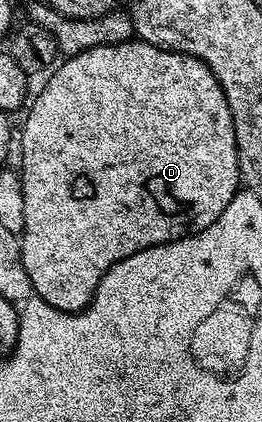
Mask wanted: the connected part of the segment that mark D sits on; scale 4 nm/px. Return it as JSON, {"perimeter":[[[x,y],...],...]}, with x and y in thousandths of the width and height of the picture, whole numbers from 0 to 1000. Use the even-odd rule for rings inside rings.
{"perimeter":[[[515,88],[477,102],[420,102],[324,116],[290,130],[252,133],[237,145],[240,152],[229,147],[176,180],[179,199],[153,211],[149,227],[115,237],[118,256],[115,244],[99,256],[107,263],[103,284],[88,291],[88,400],[80,398],[92,457],[80,583],[95,647],[118,668],[122,692],[218,732],[290,739],[317,735],[347,716],[385,656],[447,618],[557,585],[641,576],[813,533],[813,524],[844,514],[859,486],[874,486],[901,453],[916,450],[920,427],[874,239],[859,239],[859,220],[828,182],[752,135],[702,130],[695,121],[634,121],[626,111],[550,102],[542,92]]]}

